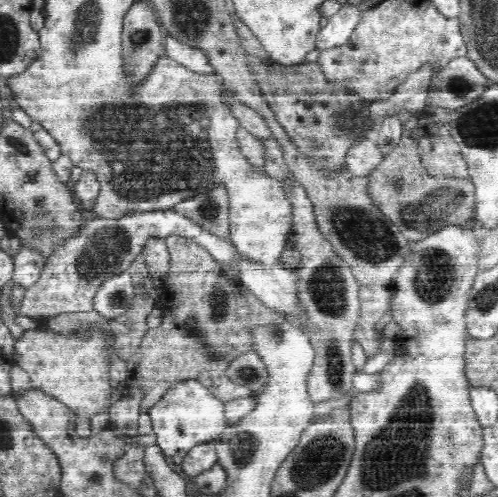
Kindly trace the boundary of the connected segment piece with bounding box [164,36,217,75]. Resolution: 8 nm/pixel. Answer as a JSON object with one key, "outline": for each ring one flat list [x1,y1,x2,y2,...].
{"outline":[[173,36,164,37,165,54,182,64,192,72,200,74,217,74,214,64,210,63,210,58,202,48,185,44]]}

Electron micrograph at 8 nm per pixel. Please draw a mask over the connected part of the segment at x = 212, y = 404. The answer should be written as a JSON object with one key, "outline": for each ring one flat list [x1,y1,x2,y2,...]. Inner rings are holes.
{"outline":[[182,381,170,388,147,412,153,424,156,444,162,452,172,456,186,456,186,453,199,444,215,441,226,428,225,403,218,400,198,381]]}

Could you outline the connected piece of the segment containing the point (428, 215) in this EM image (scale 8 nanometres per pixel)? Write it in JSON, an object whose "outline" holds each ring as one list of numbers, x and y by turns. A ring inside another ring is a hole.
{"outline":[[403,132,400,140,400,144,388,154,388,156,383,156,382,162,368,174,364,178,365,182,368,183,368,197,372,199,372,203,374,203,374,206,378,207,382,213,384,213,384,216,388,217,401,231,401,234,404,235,408,241,418,241,422,240,422,238,426,236,430,236,431,233,437,232,438,229,441,229,444,227,444,224,450,224,450,225,469,225,469,223,474,219,475,216,475,186,472,182,472,179,470,177,466,177,466,180,464,180,464,177,460,178,444,178,444,176,434,176,430,175,430,172,426,171,426,168,424,168,424,165,422,165,421,160,421,148,418,148,418,140,416,138,413,138,409,132]]}

